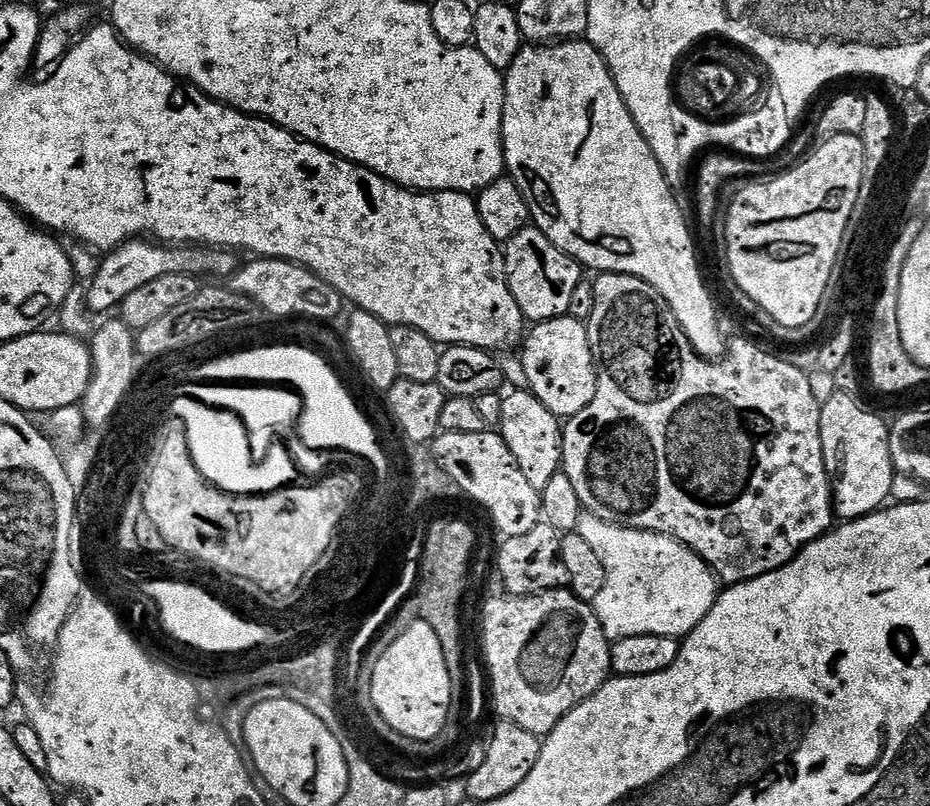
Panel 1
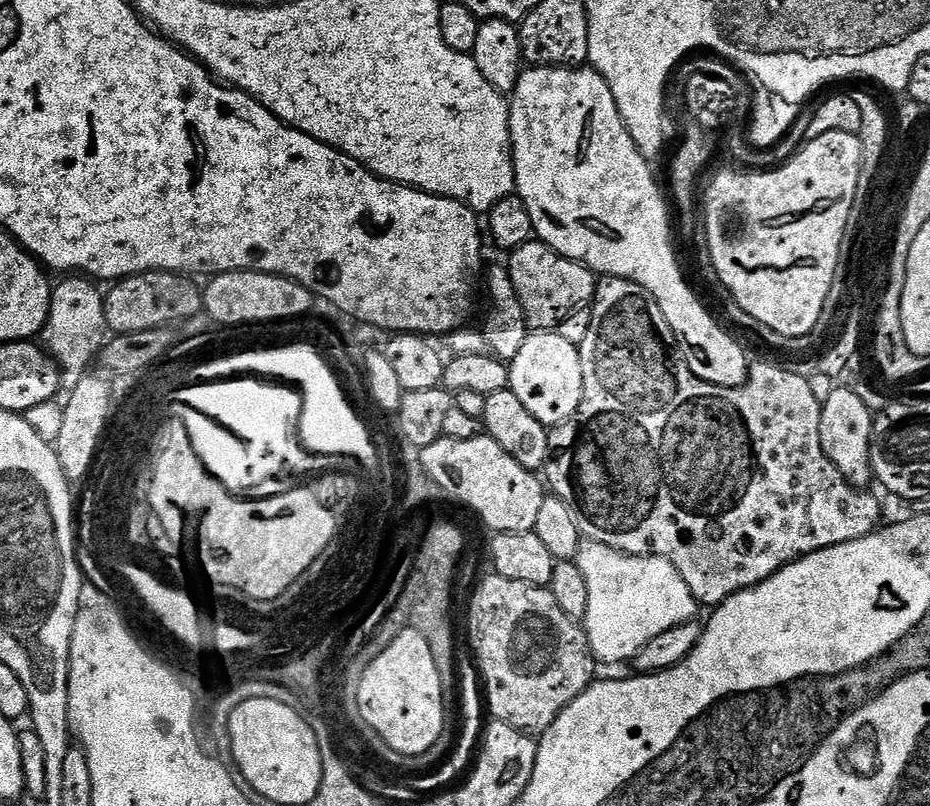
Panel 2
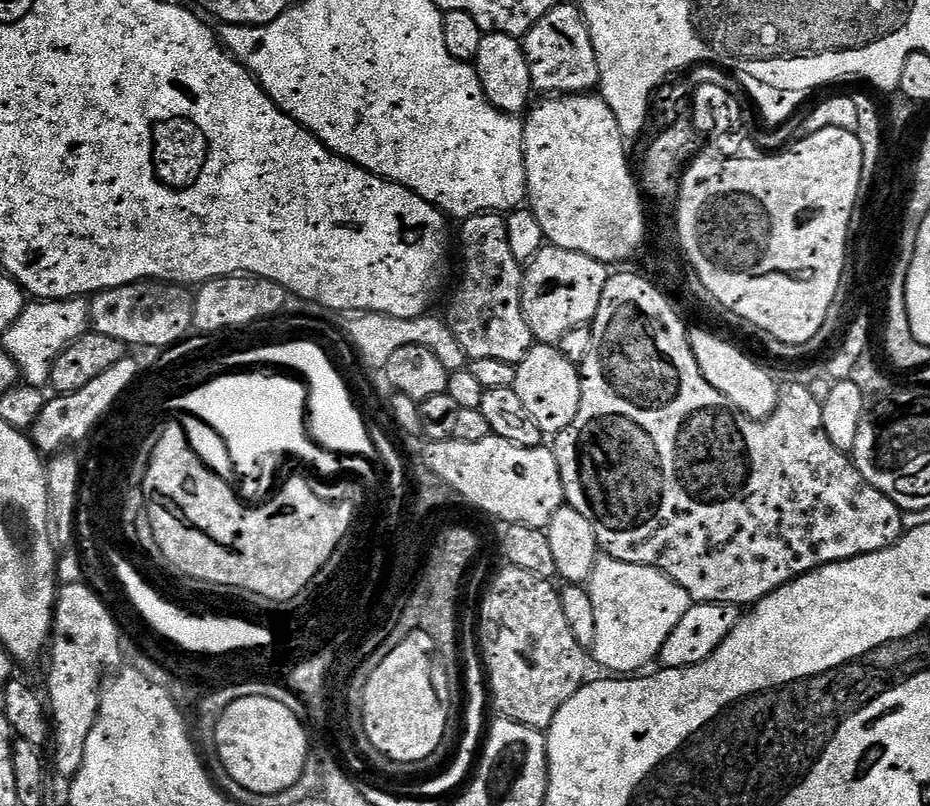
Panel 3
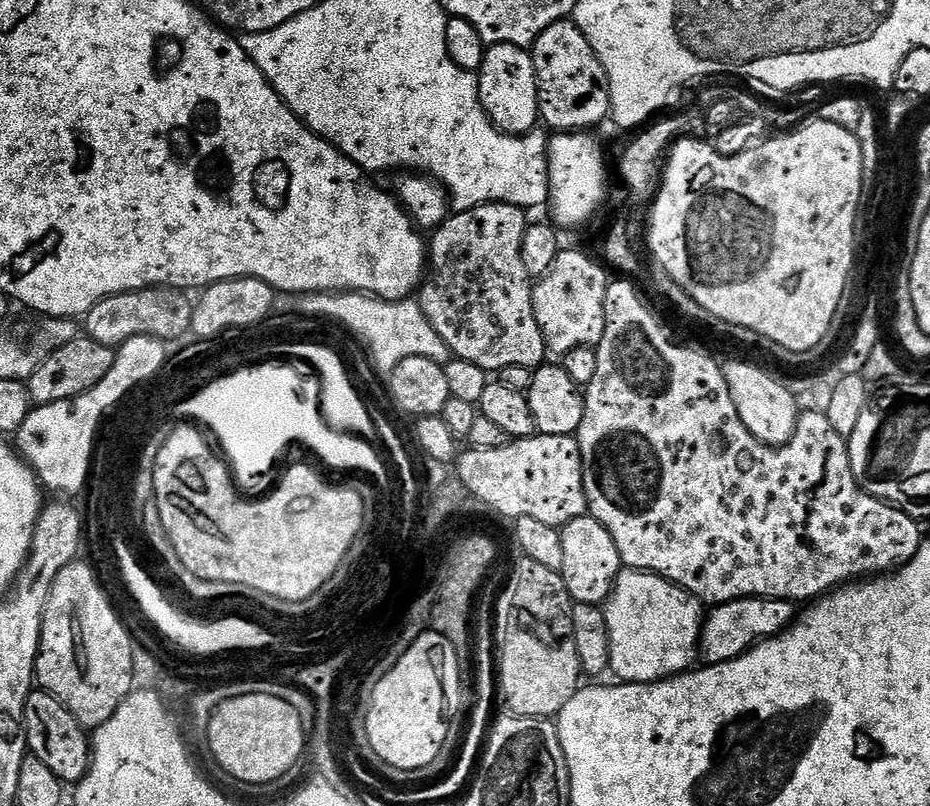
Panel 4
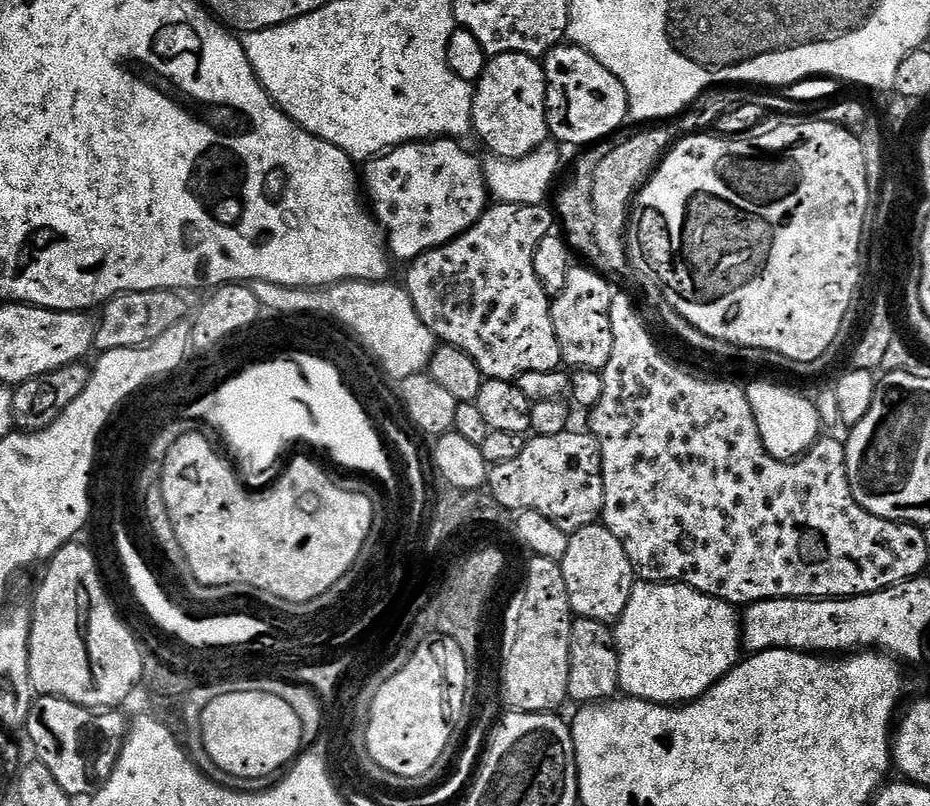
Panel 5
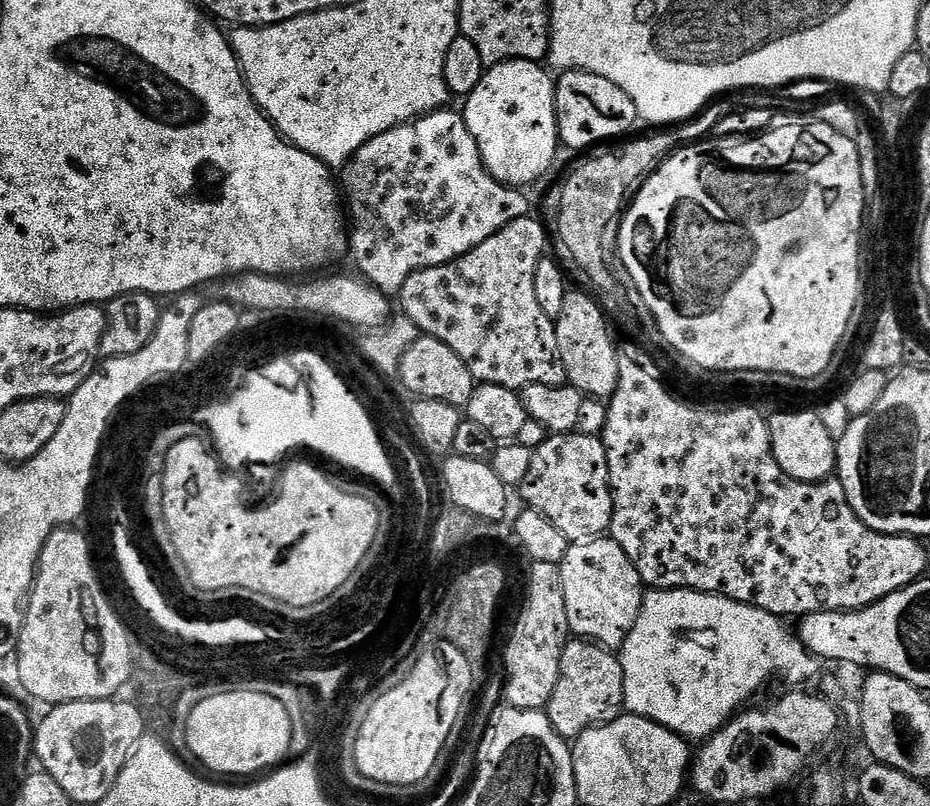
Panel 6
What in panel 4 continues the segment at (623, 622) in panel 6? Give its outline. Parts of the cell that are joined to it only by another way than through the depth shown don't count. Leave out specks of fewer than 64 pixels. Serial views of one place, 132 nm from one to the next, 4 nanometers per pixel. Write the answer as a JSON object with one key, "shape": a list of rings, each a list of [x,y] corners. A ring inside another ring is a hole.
{"shape":[[[589,514],[574,518],[574,522],[565,524],[560,529],[560,537],[563,561],[559,574],[566,582],[566,590],[577,604],[603,605],[622,571],[618,546],[614,546],[610,530],[606,530],[606,526],[602,526]]]}

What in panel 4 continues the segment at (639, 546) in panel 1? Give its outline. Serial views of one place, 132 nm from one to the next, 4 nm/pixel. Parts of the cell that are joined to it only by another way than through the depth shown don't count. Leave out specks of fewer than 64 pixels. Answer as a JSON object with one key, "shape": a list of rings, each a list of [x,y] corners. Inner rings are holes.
{"shape":[[[622,570],[612,587],[612,593],[602,605],[606,618],[606,630],[610,630],[611,675],[626,684],[653,684],[656,680],[666,680],[689,671],[697,663],[700,642],[700,625],[706,615],[701,601],[691,596],[687,590],[668,580],[663,580],[655,572]]]}

